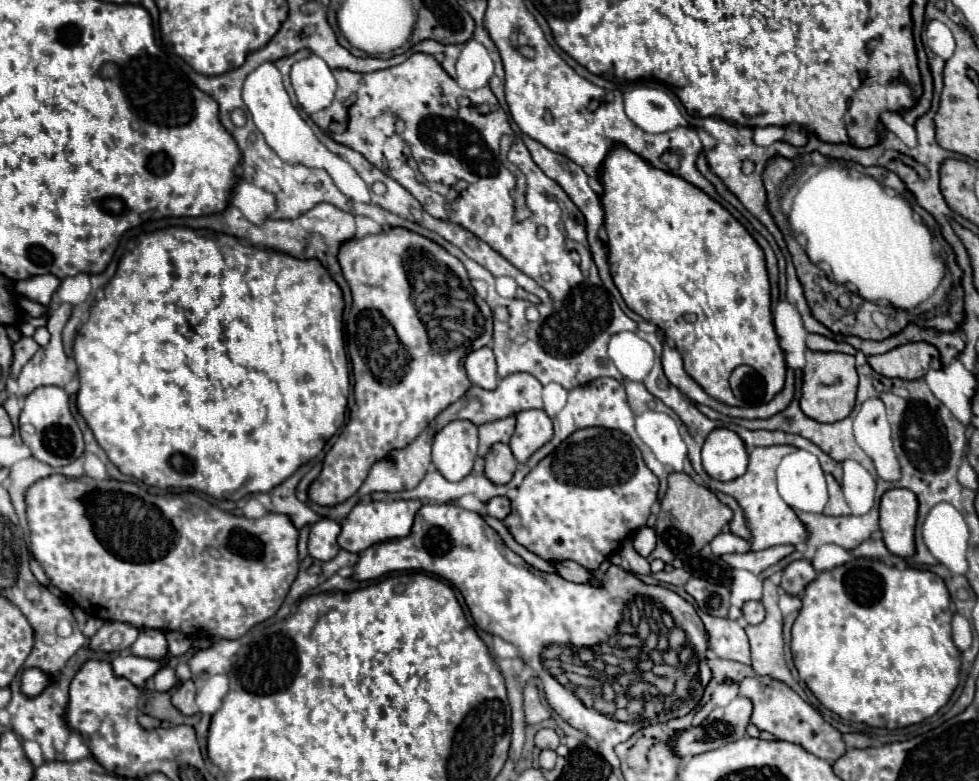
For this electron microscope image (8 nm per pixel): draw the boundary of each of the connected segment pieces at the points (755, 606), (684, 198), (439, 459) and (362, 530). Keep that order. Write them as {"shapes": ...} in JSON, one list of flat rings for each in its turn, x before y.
{"shapes":[[[746,602,742,606,742,612,744,612,744,620,748,624,760,624,764,620,764,606,762,606,762,602]],[[614,146,612,152,608,154,608,158,604,160,602,166,602,186,604,186,604,196,602,206,606,212,606,232,608,232,608,252,610,252,610,268,612,268,612,276,614,276,614,284,620,290,624,302,628,304,630,310,634,310,636,314,640,314,644,320,656,324,678,348,678,352,682,354,684,360,684,370,686,374,702,386,702,390,716,398,722,404,728,406,742,406,742,402,732,394,728,378,732,374,734,368,746,364,750,368,754,368,764,380,766,380,766,402,770,402,780,388,784,388,784,380,786,380,786,360,784,360,784,350,778,344,778,334,774,330,772,324,772,310,770,310,770,282,768,282,768,274,766,274,766,264,764,264,764,252,762,248,754,242,754,238,746,232,746,228,726,210,722,208,718,202,714,202,706,192,702,192,700,188,694,188,692,184,686,184,686,180,678,180,678,176,670,174,670,172,662,172,650,164,646,164,646,160,642,160,640,156,636,156,634,152,630,152,624,146]],[[454,420,434,436,432,462,446,480,458,482,470,474,476,450,478,428,468,420]],[[386,500,386,502,360,502,352,508,348,522,342,524,342,532,338,536,338,544,348,552,362,552,376,542,404,538,410,534,414,524,414,516,420,510,422,500]]]}

